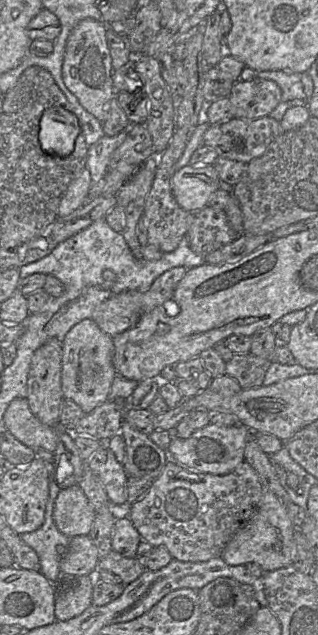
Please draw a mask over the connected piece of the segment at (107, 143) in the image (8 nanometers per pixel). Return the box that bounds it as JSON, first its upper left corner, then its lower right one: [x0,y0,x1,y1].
[86,125,130,184]

